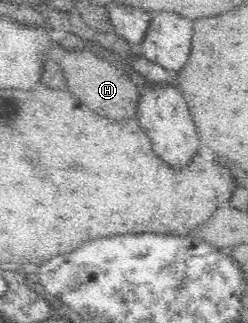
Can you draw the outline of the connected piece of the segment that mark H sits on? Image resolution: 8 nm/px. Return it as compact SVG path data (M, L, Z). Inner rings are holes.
M87 48L66 50L61 58L61 70L69 90L77 94L93 112L107 118L125 118L125 114L129 116L131 112L137 112L141 87L135 78L106 61L103 56L93 54Z

